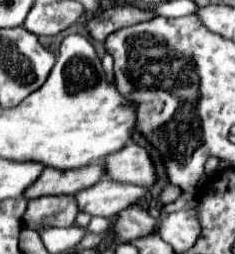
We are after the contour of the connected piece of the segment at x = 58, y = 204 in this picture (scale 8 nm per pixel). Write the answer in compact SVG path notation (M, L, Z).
M69 195L39 197L27 203L23 225L33 231L39 231L41 227L71 227L77 213L75 199Z

